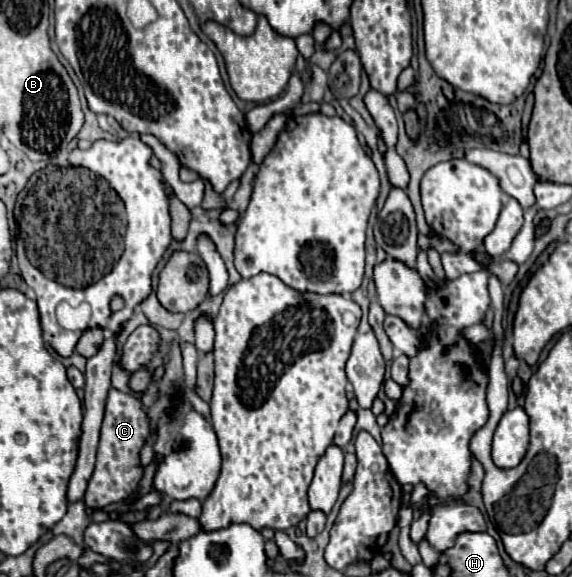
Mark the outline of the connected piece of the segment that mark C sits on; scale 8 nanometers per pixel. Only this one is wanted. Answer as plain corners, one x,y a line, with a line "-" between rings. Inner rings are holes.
111,389
105,401
105,419
101,427
95,471
89,479
89,485
83,497
87,507
101,509
111,503
123,501
133,491
137,491
139,479
143,475
143,469
139,467
139,451
147,437
149,437
149,421
145,411
141,409
141,401
131,393

